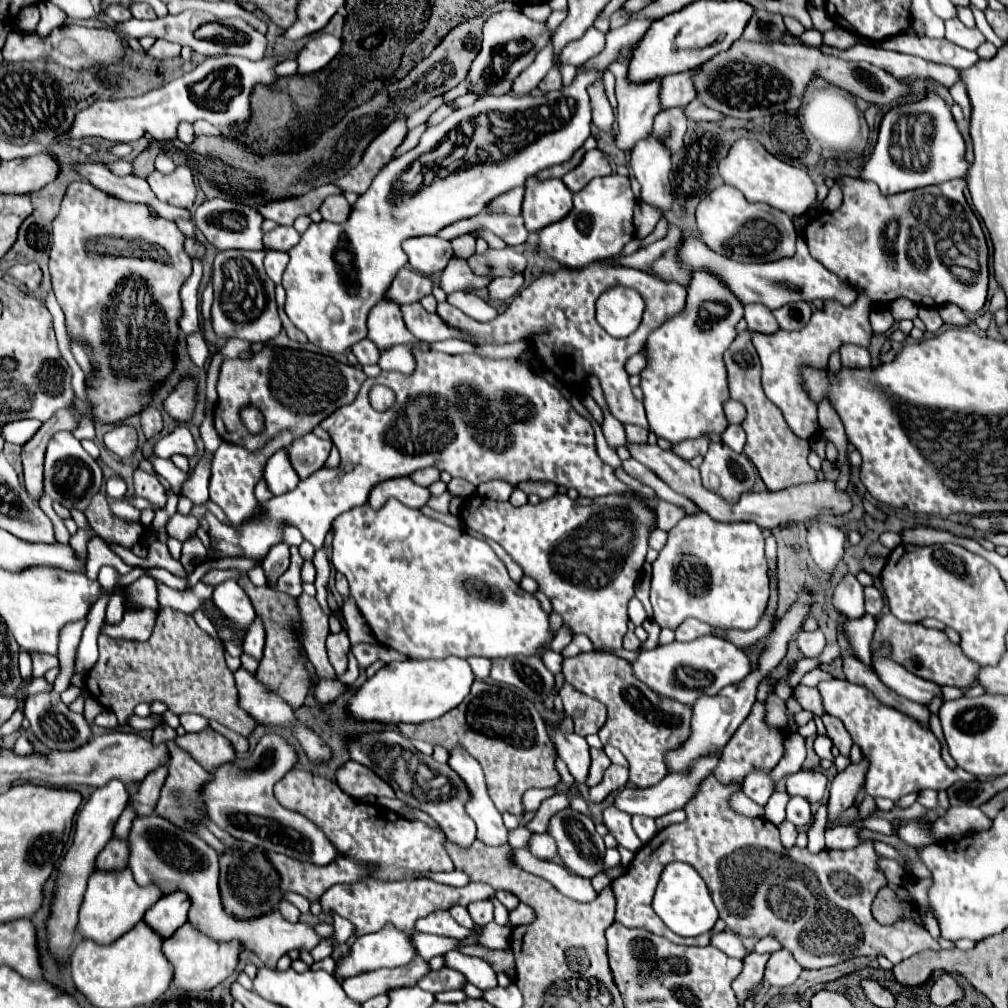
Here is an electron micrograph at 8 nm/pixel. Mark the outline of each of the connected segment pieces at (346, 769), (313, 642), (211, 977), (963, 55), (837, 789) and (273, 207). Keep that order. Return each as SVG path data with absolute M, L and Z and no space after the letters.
M354 761L344 763L342 767L336 769L336 785L350 797L388 797L394 799L394 791L386 781L382 781L374 771L366 769L364 765L358 765Z
M300 595L298 597L300 611L302 611L302 621L306 629L306 651L308 659L312 661L318 679L336 679L336 673L328 661L326 655L326 637L330 633L328 629L328 615L322 611L318 601L310 595Z
M184 923L172 937L164 941L162 949L164 949L166 959L174 965L172 985L178 985L178 989L186 989L186 991L202 991L202 989L216 987L218 983L222 983L226 977L230 977L236 971L242 943L240 941L216 941L204 935L194 925Z
M898 35L884 41L884 49L894 49L900 53L918 55L922 59L950 65L956 69L968 69L978 61L976 51L968 51L960 45L950 43L948 39L930 39L930 37L916 37L916 35Z
M862 757L860 763L850 763L844 771L840 771L832 785L830 785L830 799L828 799L828 815L834 821L842 811L854 805L856 795L866 785L866 771L868 759Z
M322 185L322 187L312 189L310 193L300 195L300 197L268 201L268 203L260 205L258 211L264 219L272 219L278 225L292 225L296 217L310 215L312 211L316 211L322 205L322 201L328 195L334 195L334 193L338 193L338 189L334 185Z

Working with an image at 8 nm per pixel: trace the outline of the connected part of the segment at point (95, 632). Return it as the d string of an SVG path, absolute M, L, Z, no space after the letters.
M100 597L98 603L90 609L86 617L80 645L75 658L75 673L84 674L96 663L99 657L97 639L104 625L104 611L106 611L108 597Z

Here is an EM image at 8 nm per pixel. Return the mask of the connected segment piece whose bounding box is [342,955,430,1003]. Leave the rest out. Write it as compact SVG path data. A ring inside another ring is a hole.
M416 955L414 961L410 961L410 965L392 967L392 969L376 969L376 971L366 973L366 975L350 977L342 983L342 989L352 1001L364 1003L364 1001L368 1001L380 993L386 993L386 989L392 989L394 985L416 985L416 981L420 977L424 977L428 971L430 971L428 963L422 961L420 955ZM412 979L414 979L414 983L412 983Z

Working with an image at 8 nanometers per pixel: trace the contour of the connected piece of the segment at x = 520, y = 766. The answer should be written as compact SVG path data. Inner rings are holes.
M476 679L466 701L462 701L462 705L454 707L440 719L418 725L398 723L396 727L408 739L420 739L430 745L440 745L448 753L454 747L464 747L482 765L488 793L500 813L512 813L520 817L524 813L522 795L528 789L548 789L556 787L560 781L560 773L554 765L554 745L548 739L542 717L538 717L532 701L510 687L488 685L482 679Z

